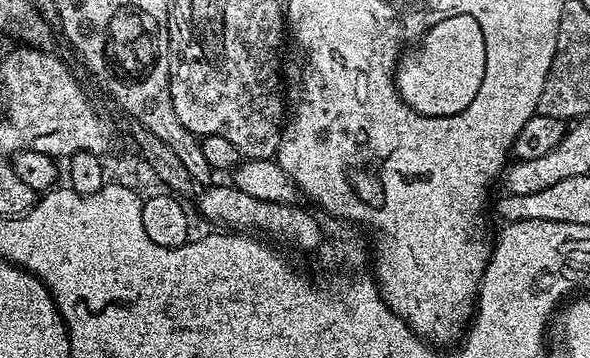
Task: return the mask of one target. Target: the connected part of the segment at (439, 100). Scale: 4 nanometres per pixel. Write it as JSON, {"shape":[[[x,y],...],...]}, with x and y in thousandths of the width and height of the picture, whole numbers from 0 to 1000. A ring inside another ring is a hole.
{"shape":[[[771,45],[771,56],[744,67],[717,112],[717,134],[695,151],[690,193],[683,198],[690,212],[690,268],[683,282],[707,318],[766,324],[808,274],[808,251],[815,251],[822,218],[822,106],[808,50],[792,56],[792,45]]]}

